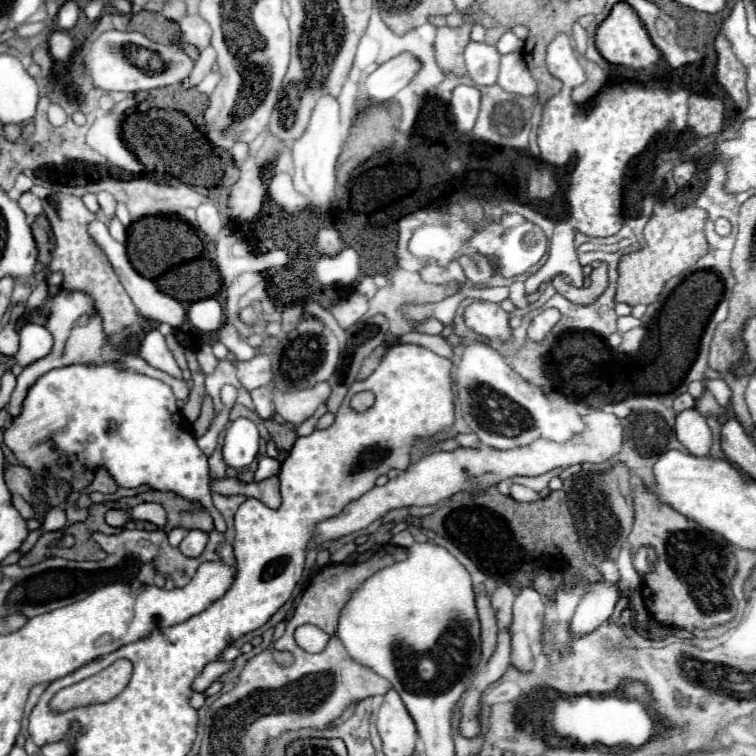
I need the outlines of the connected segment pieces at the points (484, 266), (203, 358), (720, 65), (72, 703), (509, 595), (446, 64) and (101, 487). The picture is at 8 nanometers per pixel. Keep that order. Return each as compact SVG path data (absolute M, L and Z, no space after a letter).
M464 256L464 260L460 260L460 264L462 264L466 278L474 286L486 286L494 274L492 264L488 264L488 260L480 260L480 256L472 256L472 258Z
M206 344L206 346L202 346L198 350L198 364L200 364L200 368L202 368L204 374L214 372L214 368L218 366L218 358L212 354L212 346L210 344Z
M718 34L716 38L716 82L722 88L722 92L726 92L726 96L734 102L734 106L738 110L746 110L748 108L748 90L746 90L746 66L736 58L732 42L724 36Z
M116 660L112 666L108 666L100 674L60 690L52 698L50 706L56 712L64 712L76 706L108 702L126 688L130 674L132 674L132 664L128 660Z
M502 584L500 588L496 588L496 592L492 594L492 608L496 612L496 620L498 620L498 630L506 632L512 624L512 604L514 604L514 590L508 584Z
M464 24L462 28L438 28L436 34L436 62L446 74L464 76L464 58L462 52L470 42L472 24Z
M99 468L95 473L93 482L84 490L85 493L92 493L94 491L102 492L102 494L114 494L118 490L116 482L109 475L105 468Z

